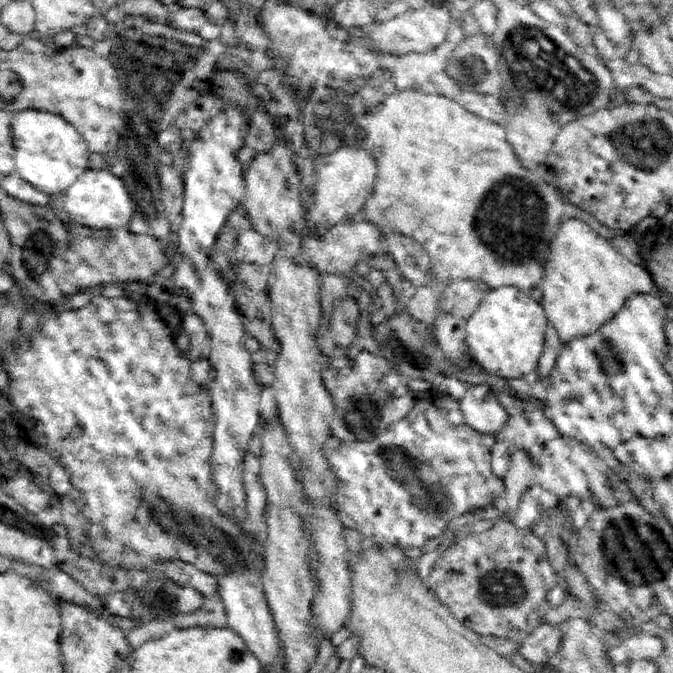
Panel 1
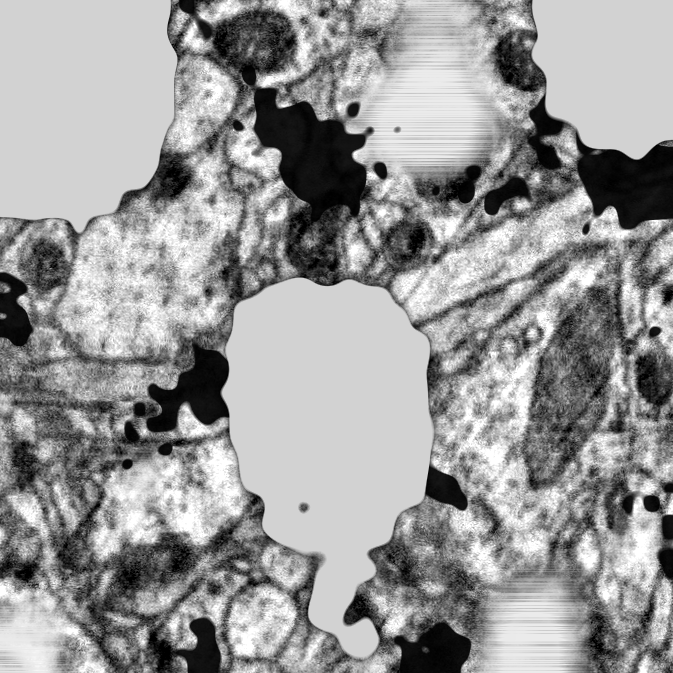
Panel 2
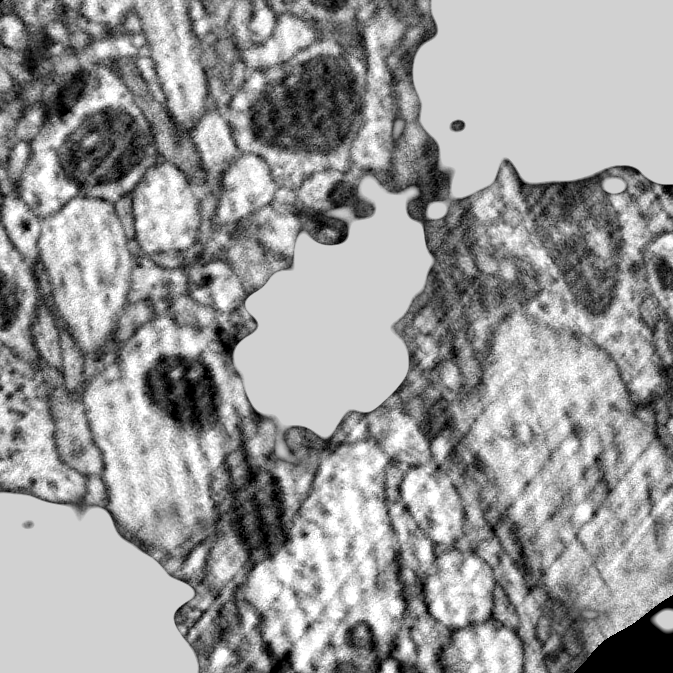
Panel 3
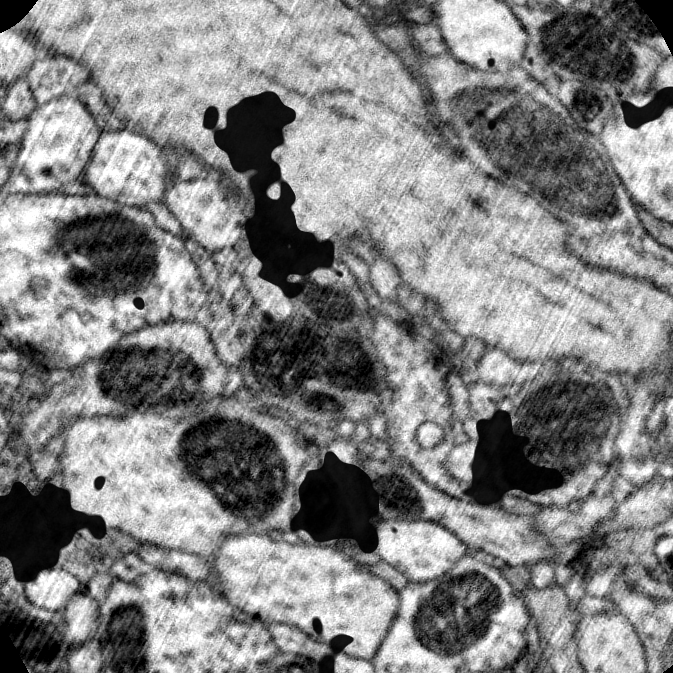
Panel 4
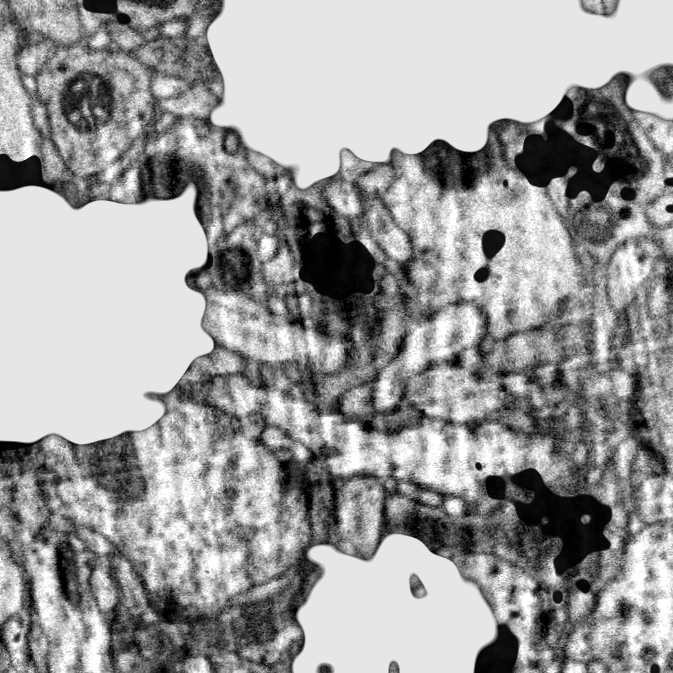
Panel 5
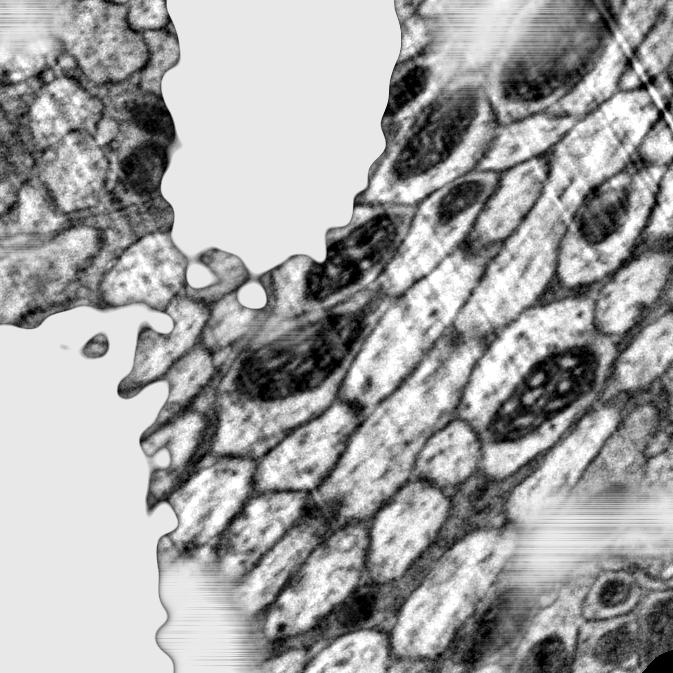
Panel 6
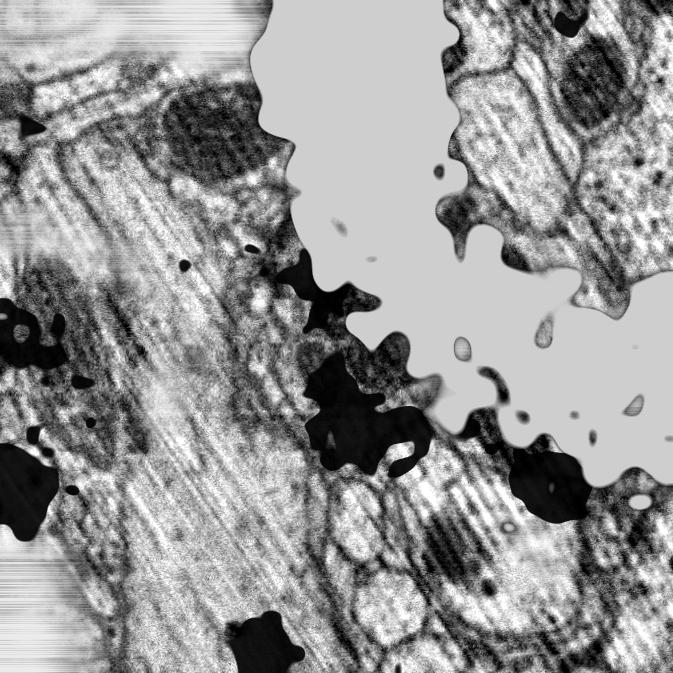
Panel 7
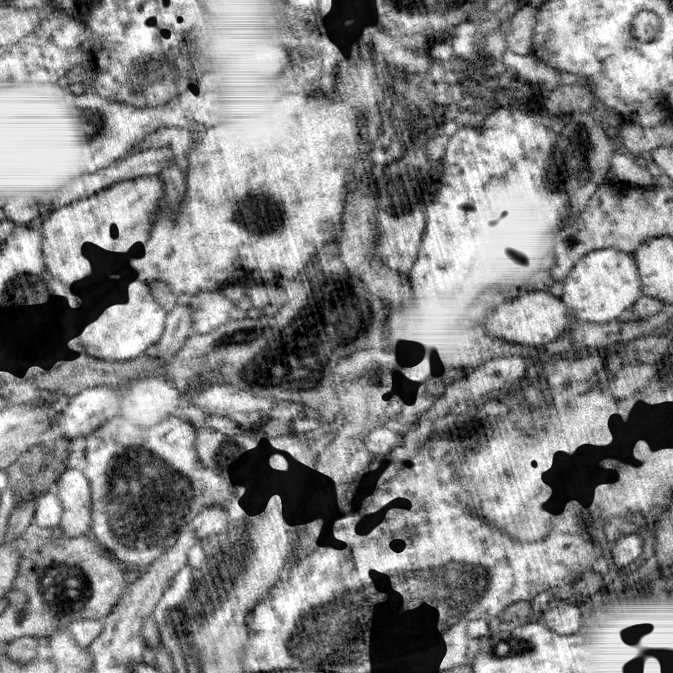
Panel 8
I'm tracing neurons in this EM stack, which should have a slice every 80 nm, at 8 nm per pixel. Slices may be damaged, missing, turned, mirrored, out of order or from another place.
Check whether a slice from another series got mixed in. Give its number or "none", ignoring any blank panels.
6

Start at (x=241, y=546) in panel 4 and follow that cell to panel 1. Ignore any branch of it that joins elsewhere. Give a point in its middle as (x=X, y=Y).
(x=585, y=280)

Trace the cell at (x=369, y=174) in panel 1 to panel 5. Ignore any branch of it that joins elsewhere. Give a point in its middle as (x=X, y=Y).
(x=439, y=340)

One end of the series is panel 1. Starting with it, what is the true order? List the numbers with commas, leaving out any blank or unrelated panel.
1, 5, 2, 8, 3, 7, 4

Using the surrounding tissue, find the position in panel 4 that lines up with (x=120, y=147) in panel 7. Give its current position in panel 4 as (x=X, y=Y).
(x=624, y=346)

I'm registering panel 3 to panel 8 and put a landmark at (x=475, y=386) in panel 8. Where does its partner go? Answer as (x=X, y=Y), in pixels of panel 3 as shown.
(x=454, y=430)

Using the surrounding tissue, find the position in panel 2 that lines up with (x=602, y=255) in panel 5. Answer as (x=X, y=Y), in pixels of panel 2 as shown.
(x=40, y=300)

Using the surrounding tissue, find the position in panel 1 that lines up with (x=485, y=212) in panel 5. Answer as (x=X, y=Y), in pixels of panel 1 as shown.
(x=462, y=181)

